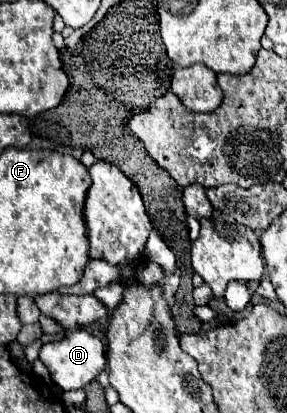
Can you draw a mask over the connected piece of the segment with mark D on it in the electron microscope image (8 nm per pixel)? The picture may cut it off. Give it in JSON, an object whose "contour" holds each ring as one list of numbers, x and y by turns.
{"contour":[[69,330,63,340,43,344,39,358,41,358,43,364,49,368,51,380,53,380,57,386,61,386,65,392,67,392,67,390,83,388,85,384,89,384,91,380,95,380,95,378,105,370,105,366,107,366,103,342,101,342,97,336,89,334,87,330]]}

